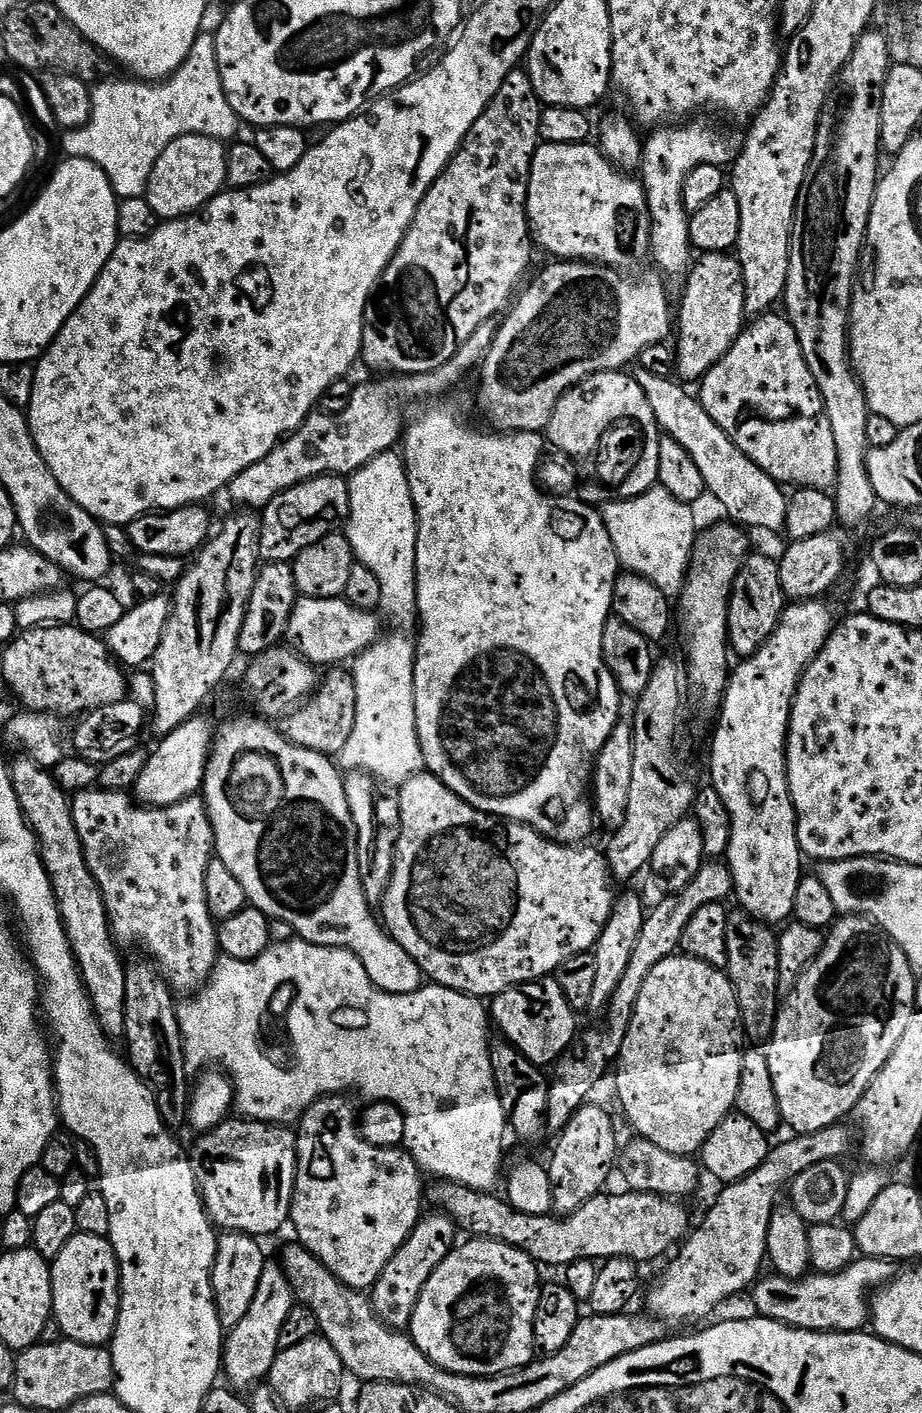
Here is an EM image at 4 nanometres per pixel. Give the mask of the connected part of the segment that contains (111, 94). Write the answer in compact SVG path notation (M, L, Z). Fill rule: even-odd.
M201 34L186 62L167 80L141 82L135 78L116 79L101 80L92 88L90 118L81 128L70 128L63 133L63 155L94 162L102 171L108 168L106 178L111 187L116 184L113 189L120 200L138 198L147 193L154 162L162 158L162 150L166 150L170 142L183 136L209 136L221 142L229 142L235 138L236 131L242 128L242 121L234 114L234 106L230 106L230 98L226 98L226 90L222 86L215 35Z

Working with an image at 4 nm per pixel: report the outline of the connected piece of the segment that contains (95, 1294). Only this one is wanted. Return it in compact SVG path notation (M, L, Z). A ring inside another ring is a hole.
M76 1232L60 1248L52 1266L52 1315L67 1339L104 1346L111 1341L120 1313L120 1263L107 1236Z

